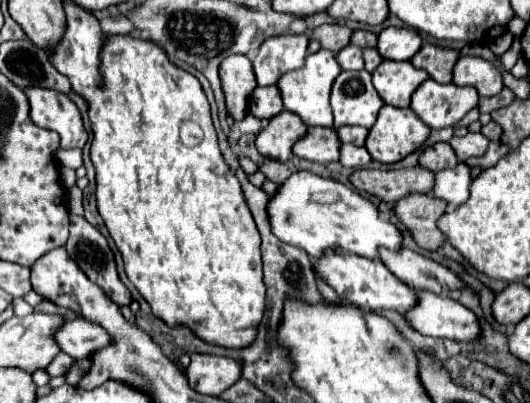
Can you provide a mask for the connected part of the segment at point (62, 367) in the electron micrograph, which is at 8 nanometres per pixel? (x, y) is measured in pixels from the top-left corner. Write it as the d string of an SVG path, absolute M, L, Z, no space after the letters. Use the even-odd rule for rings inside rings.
M59 353L59 355L55 357L55 361L51 361L51 365L47 367L47 371L51 371L49 375L53 375L53 377L65 375L65 373L73 367L73 363L75 363L75 359L67 357L67 353Z

